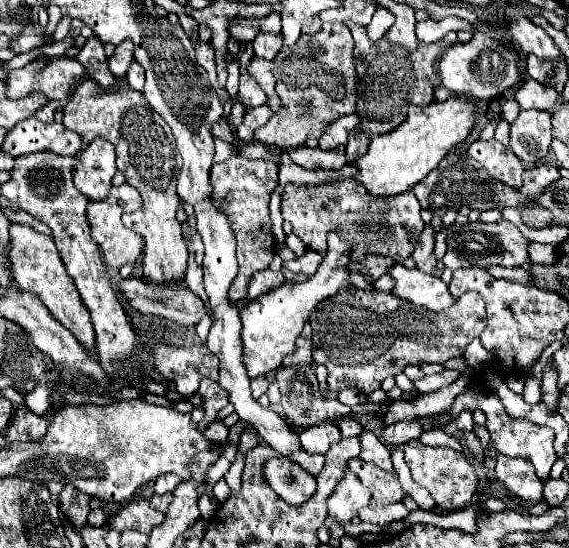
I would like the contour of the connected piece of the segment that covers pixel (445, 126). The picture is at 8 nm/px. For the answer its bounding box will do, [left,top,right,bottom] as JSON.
[355,97,475,197]

